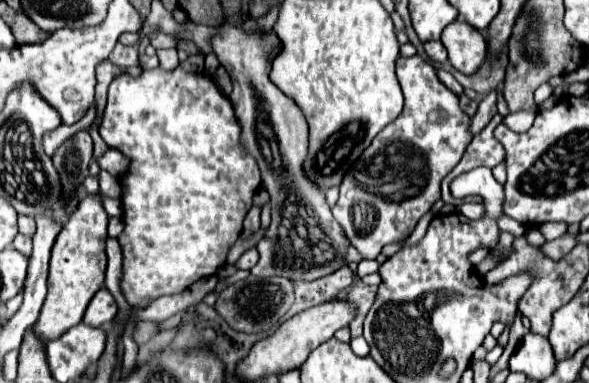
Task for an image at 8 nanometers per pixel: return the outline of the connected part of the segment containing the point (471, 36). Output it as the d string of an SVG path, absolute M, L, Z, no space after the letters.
M456 19L442 31L442 43L452 67L464 75L472 75L488 53L484 35L462 19Z

